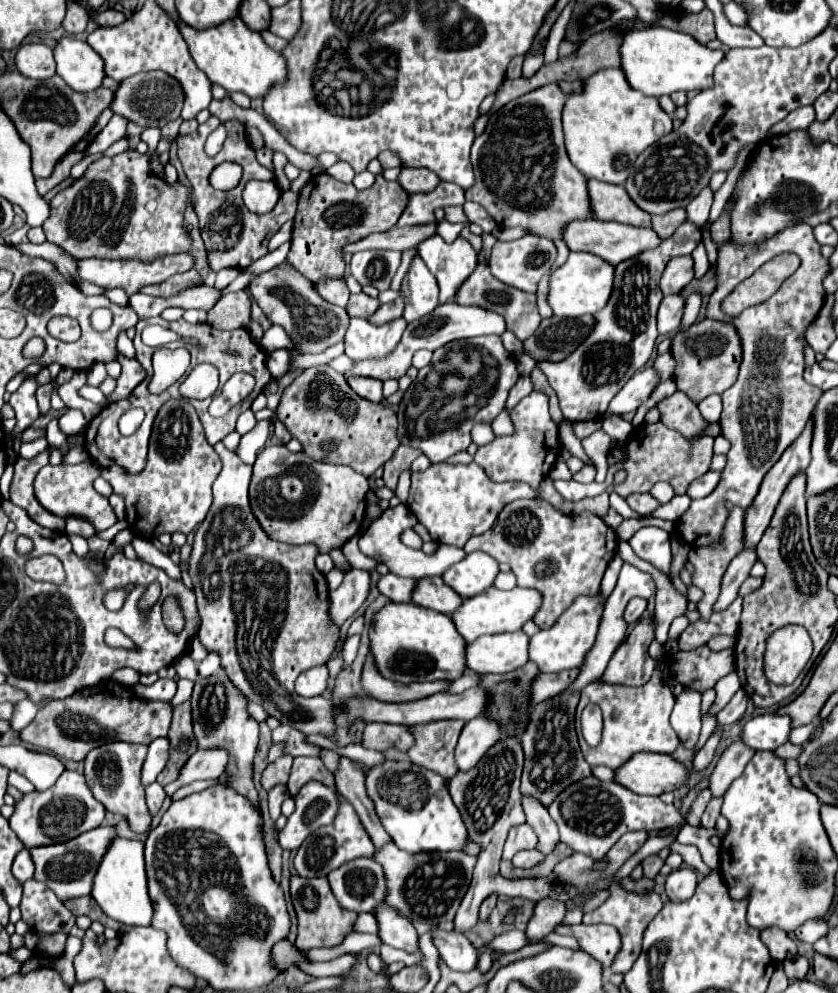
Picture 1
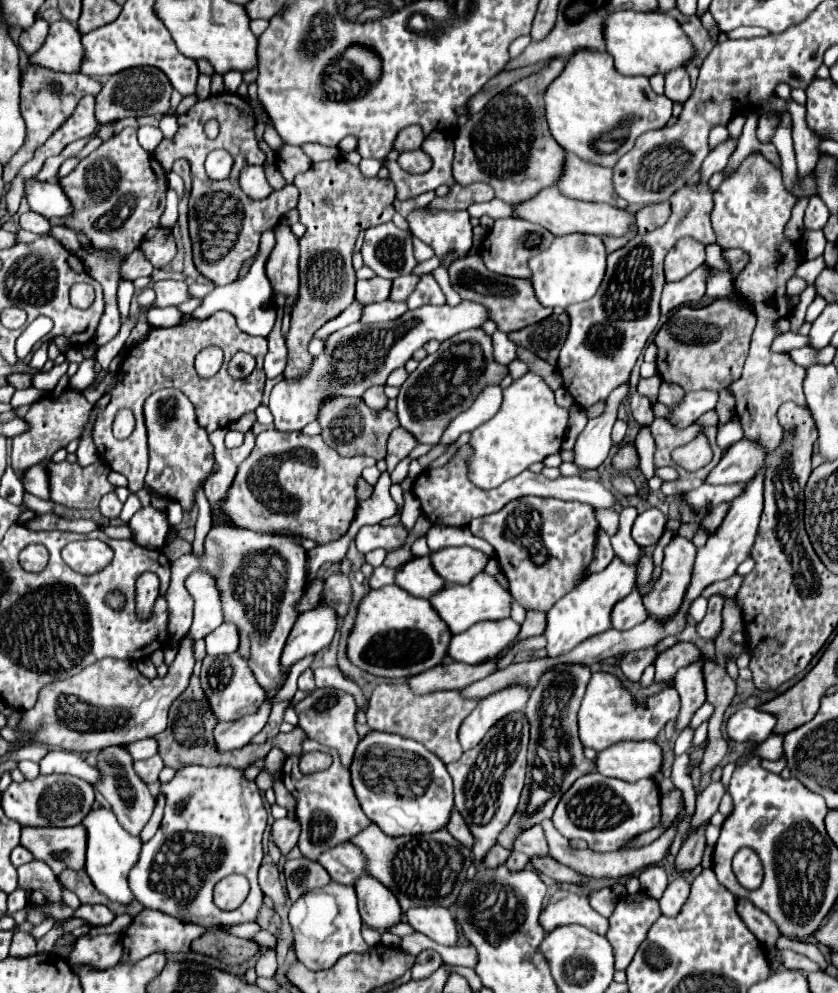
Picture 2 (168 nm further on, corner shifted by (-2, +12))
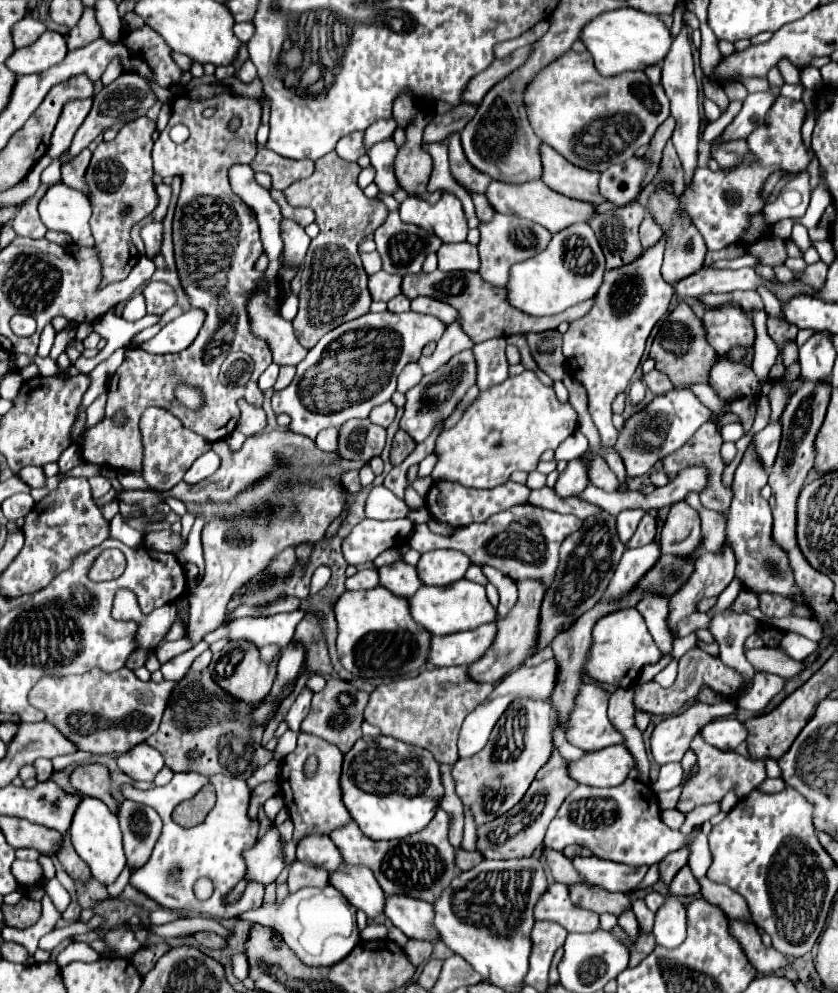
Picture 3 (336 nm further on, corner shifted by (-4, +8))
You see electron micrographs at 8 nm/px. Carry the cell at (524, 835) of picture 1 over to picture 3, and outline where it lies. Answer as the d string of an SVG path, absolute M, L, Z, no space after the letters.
M544 846L544 848L542 848L542 858L546 860L546 864L548 864L550 872L554 874L554 880L556 880L556 882L562 882L562 884L584 882L584 880L576 874L576 870L574 870L570 858L566 858L562 852L554 852L552 848L546 848L546 846Z

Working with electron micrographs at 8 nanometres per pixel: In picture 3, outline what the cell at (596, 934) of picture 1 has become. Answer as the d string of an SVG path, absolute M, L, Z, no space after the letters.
M552 884L544 892L544 896L538 900L538 906L534 908L534 918L556 922L568 932L594 932L600 928L600 916L574 906L564 884Z

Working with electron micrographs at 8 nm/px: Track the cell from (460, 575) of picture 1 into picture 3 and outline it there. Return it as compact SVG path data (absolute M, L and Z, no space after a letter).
M432 550L422 554L416 568L426 586L446 586L464 578L470 558L458 550Z

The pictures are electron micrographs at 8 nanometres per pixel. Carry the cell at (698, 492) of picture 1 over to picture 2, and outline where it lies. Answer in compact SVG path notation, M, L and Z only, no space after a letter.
M742 438L722 456L720 464L708 474L708 484L734 484L750 482L762 470L766 448L756 440Z

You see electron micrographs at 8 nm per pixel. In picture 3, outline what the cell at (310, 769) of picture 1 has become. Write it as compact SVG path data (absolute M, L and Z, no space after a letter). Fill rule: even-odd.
M298 734L298 746L294 752L290 752L282 760L282 796L286 802L286 808L290 812L290 818L294 822L294 844L302 840L302 836L318 834L318 836L330 836L334 828L342 828L350 824L350 812L346 812L346 804L342 804L342 790L340 790L340 774L342 774L342 752L328 744L322 738L310 736L310 734ZM308 756L318 756L320 766L314 778L306 778L302 772L302 766Z

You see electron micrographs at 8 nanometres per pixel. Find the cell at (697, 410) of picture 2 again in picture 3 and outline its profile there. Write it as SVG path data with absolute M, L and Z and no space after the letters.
M672 390L668 394L656 396L642 412L626 420L626 426L614 444L626 464L628 476L640 476L650 472L650 468L658 460L686 444L694 436L694 432L710 420L710 412L712 410L706 408L690 390Z

